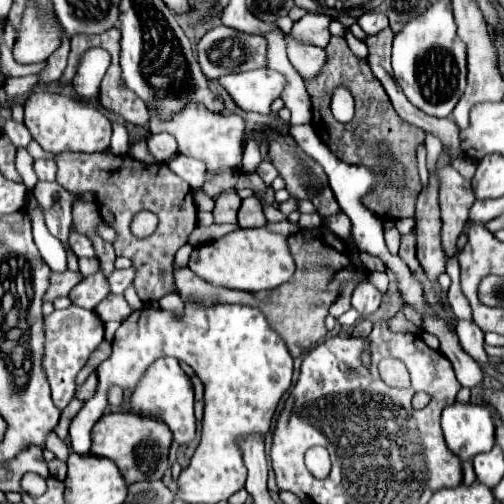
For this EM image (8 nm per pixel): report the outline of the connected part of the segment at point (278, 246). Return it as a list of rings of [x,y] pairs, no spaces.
[[[240,228],[222,236],[220,240],[196,246],[192,250],[188,266],[196,276],[214,286],[226,286],[246,292],[272,290],[288,282],[296,270],[294,258],[288,248],[288,238],[268,228],[248,228],[248,230]]]

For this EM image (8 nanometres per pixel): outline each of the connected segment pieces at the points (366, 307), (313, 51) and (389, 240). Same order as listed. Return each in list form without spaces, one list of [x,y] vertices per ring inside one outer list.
[[[366,280],[366,284],[360,284],[352,294],[352,308],[358,310],[360,316],[372,316],[380,306],[382,294]]]
[[[284,32],[284,40],[288,48],[288,58],[292,66],[298,70],[298,74],[302,78],[316,76],[326,62],[324,48],[316,48],[310,44],[298,44],[298,40],[294,40],[292,34],[286,34],[286,32]]]
[[[396,226],[394,228],[386,228],[384,232],[386,232],[386,244],[388,244],[390,252],[396,254],[398,252],[398,246],[400,246],[400,232],[396,230]]]

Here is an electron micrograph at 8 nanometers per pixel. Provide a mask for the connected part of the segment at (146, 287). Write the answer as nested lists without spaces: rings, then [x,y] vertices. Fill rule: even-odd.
[[[58,154],[58,184],[68,192],[94,192],[102,220],[116,232],[116,254],[132,260],[138,270],[134,288],[142,302],[154,302],[166,296],[174,288],[172,260],[178,248],[182,248],[196,228],[196,204],[192,200],[190,186],[180,180],[166,164],[146,166],[132,156],[104,156],[104,154]],[[140,210],[152,210],[158,218],[158,230],[144,240],[130,234],[130,220]]]

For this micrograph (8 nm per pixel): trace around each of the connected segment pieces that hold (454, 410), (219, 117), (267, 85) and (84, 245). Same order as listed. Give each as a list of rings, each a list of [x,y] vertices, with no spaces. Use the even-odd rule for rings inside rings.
[[[454,402],[442,410],[442,430],[448,448],[462,460],[472,460],[494,446],[494,420],[486,406]]]
[[[188,106],[180,114],[176,114],[170,122],[160,122],[156,116],[150,116],[150,132],[160,134],[168,132],[178,142],[178,154],[202,158],[208,166],[210,174],[218,174],[224,170],[242,170],[242,154],[244,154],[244,130],[246,122],[242,116],[238,120],[228,120],[226,114],[208,112],[204,106]]]
[[[250,70],[250,72],[238,72],[222,76],[220,86],[230,94],[230,98],[236,102],[238,108],[244,112],[260,112],[274,118],[274,125],[285,125],[277,113],[270,110],[270,104],[280,96],[280,92],[286,86],[286,80],[282,74],[274,70]]]
[[[70,230],[70,248],[72,248],[72,252],[78,258],[92,258],[94,256],[94,248],[88,242],[88,238],[86,236],[80,236],[80,234],[76,234],[72,230]]]

